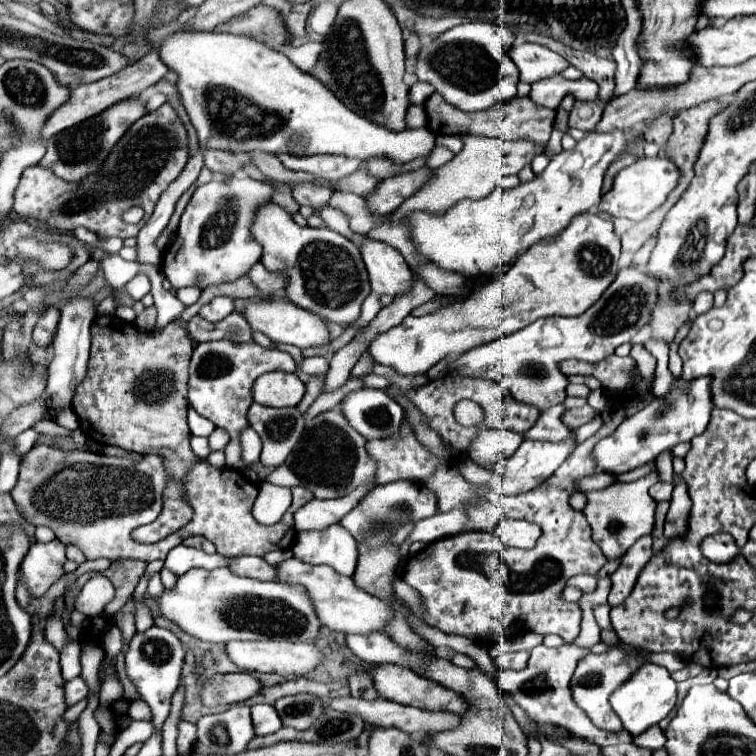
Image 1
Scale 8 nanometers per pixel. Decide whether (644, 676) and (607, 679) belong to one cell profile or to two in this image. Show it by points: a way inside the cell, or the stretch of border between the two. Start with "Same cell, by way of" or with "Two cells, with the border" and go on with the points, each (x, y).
Two cells, with the border (619, 718), (615, 712), (612, 712), (609, 703), (612, 690), (615, 690), (616, 686), (620, 685), (620, 682), (625, 682), (646, 662)

